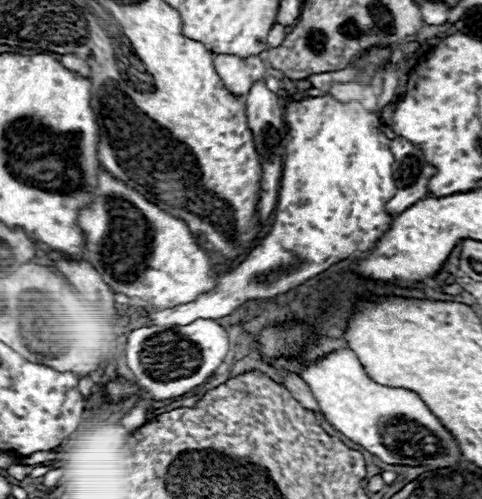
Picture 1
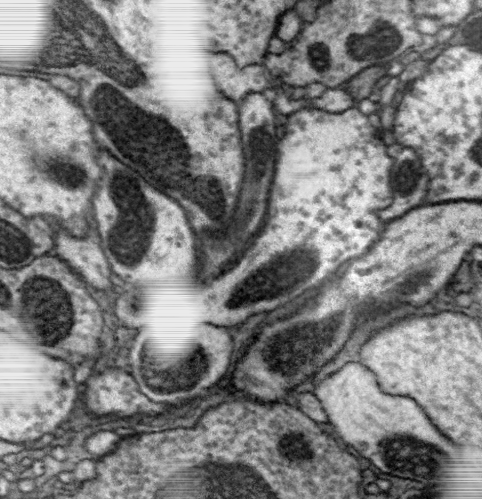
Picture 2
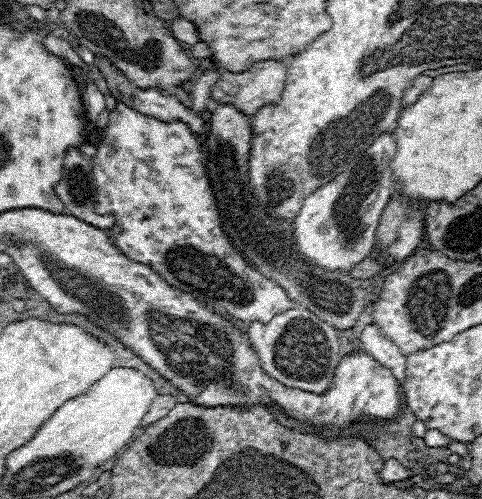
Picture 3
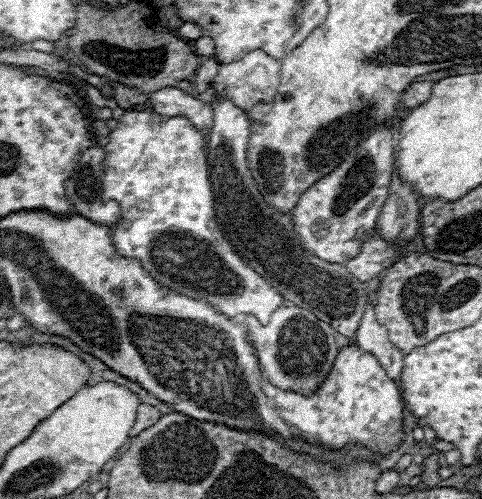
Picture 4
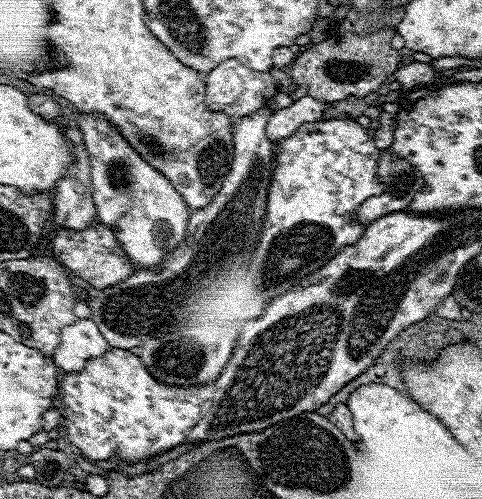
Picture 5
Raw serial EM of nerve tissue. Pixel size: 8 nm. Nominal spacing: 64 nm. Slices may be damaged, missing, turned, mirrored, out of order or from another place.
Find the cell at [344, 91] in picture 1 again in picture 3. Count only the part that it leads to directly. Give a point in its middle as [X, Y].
[155, 104]

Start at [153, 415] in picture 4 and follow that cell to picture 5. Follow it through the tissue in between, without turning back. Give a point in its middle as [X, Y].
[340, 417]

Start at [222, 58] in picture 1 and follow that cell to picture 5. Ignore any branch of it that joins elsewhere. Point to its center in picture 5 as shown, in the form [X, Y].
[231, 89]

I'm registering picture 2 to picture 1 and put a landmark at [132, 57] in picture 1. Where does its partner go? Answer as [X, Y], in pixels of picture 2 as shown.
[122, 57]

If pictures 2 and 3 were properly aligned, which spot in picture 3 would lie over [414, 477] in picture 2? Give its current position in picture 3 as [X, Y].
[59, 486]

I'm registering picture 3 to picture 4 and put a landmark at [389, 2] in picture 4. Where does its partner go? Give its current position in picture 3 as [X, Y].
[395, 3]

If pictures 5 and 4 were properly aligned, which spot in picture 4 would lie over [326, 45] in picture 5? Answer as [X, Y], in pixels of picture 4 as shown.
[158, 37]

